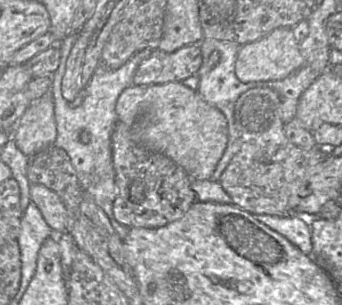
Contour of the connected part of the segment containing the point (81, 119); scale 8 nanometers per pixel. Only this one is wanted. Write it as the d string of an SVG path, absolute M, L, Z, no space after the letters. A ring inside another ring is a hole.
M75 34L67 35L60 41L61 57L58 68L53 72L53 85L51 88L54 100L54 115L56 123L56 139L54 146L63 149L70 158L71 164L82 192L92 197L95 204L100 207L108 217L110 224L118 236L123 240L130 228L119 224L113 215L113 203L116 198L115 173L112 162L111 135L118 121L115 110L116 101L120 93L133 82L133 76L140 63L148 58L154 49L149 47L136 52L124 65L116 70L97 67L87 85L86 96L81 105L73 108L64 99L61 93L62 78L66 68L66 61L71 51ZM86 130L89 141L80 140L80 133Z

